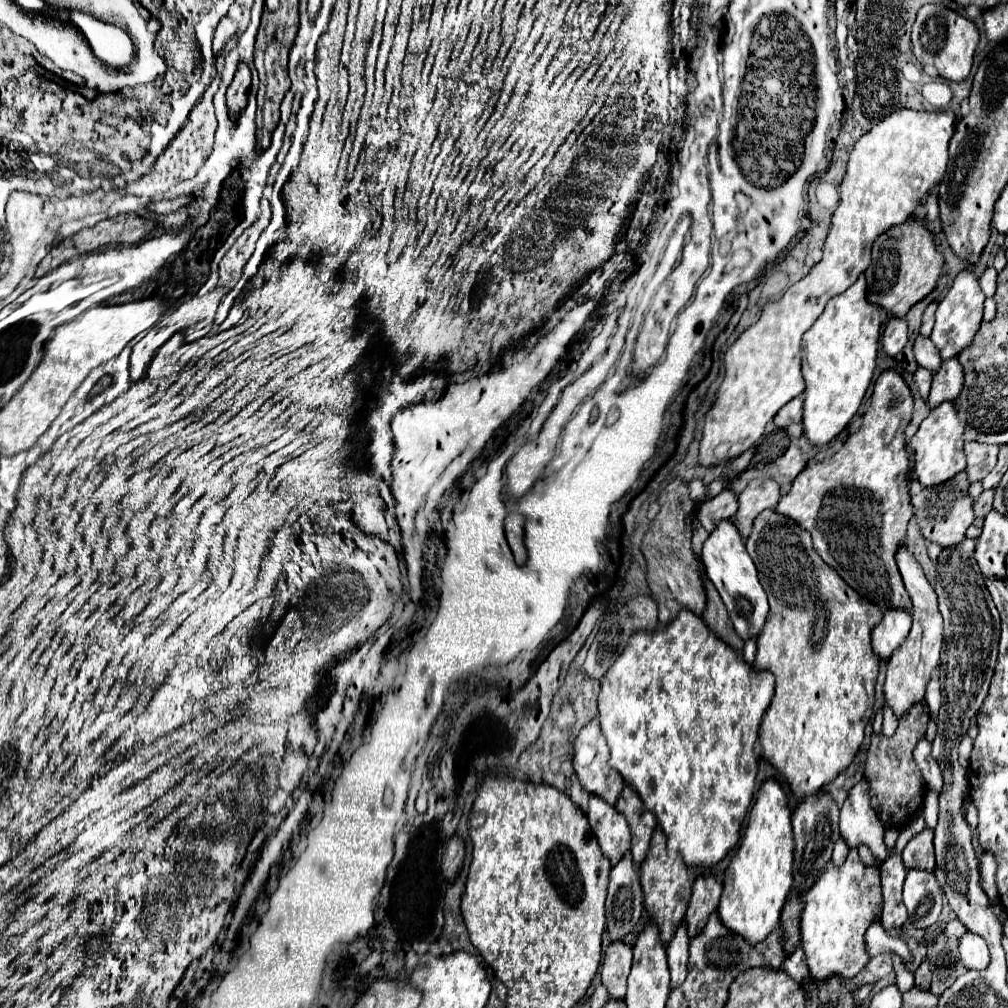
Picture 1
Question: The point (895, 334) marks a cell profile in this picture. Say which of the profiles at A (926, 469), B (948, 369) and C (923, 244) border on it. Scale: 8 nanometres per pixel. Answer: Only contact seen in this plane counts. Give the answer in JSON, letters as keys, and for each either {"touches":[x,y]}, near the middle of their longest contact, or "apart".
{"A":"apart","B":"apart","C":{"touches":[897,316]}}

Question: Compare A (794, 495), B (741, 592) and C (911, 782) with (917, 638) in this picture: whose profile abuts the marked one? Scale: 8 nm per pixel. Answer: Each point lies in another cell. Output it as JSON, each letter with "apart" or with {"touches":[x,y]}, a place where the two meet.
{"A":{"touches":[901,576]},"B":"apart","C":{"touches":[910,707]}}

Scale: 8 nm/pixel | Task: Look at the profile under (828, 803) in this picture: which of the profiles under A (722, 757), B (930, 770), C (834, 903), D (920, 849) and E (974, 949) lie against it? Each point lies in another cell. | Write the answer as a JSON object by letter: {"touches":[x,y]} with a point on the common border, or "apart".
{"A":"apart","B":"apart","C":{"touches":[817,876]},"D":"apart","E":"apart"}

